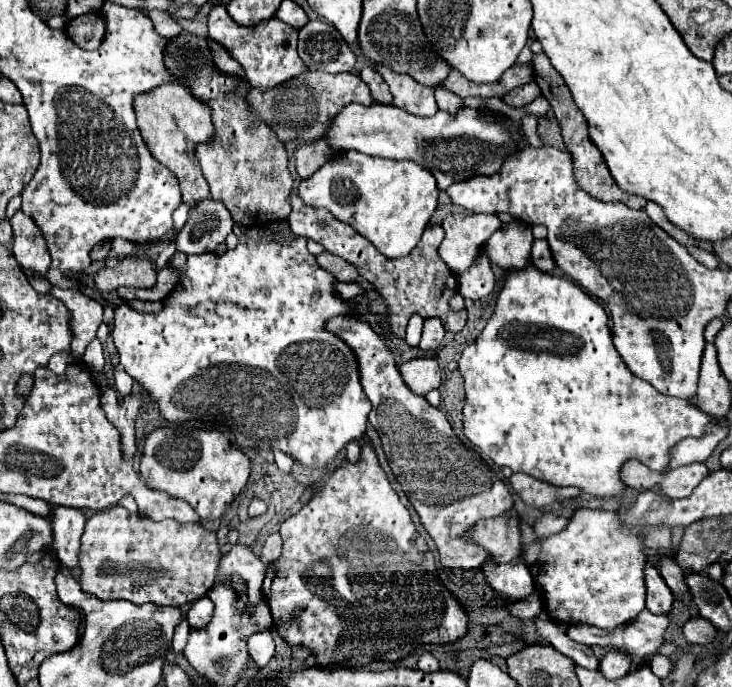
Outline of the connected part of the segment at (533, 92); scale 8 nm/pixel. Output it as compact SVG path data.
M531 81L529 85L523 85L523 87L517 87L517 89L513 89L511 93L507 93L505 97L503 97L503 101L507 103L507 105L511 105L511 107L523 107L523 105L529 105L535 97L539 97L541 95L541 89L539 89L539 85L535 83L535 81Z

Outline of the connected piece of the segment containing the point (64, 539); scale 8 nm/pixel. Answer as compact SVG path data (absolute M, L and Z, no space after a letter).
M51 507L49 523L53 527L53 551L65 567L77 567L79 539L85 527L85 515L79 509Z

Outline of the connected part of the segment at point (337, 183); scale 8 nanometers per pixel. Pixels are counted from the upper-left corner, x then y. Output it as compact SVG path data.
M347 151L331 157L319 171L303 179L299 183L299 197L305 205L329 209L339 221L349 221L379 253L399 259L419 243L423 229L437 209L439 189L435 177L413 161L393 161Z

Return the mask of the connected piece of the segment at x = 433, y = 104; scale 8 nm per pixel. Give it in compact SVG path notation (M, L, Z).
M379 69L379 73L383 75L383 79L387 81L387 85L391 89L395 107L399 107L407 113L427 113L427 115L435 115L439 111L433 89L429 89L409 77L397 75L391 69Z

